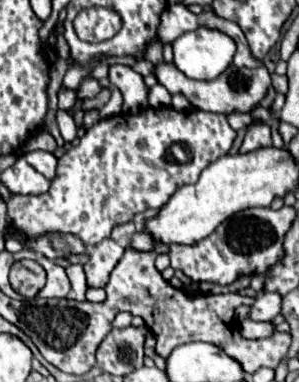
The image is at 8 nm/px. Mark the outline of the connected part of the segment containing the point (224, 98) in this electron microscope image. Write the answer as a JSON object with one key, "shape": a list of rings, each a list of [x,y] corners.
{"shape":[[[159,61],[153,69],[153,75],[157,77],[157,81],[171,93],[171,95],[185,95],[191,105],[199,107],[201,111],[213,111],[213,113],[229,113],[229,111],[245,111],[249,113],[255,105],[259,105],[259,101],[265,97],[269,85],[271,85],[271,75],[267,71],[265,65],[249,69],[249,67],[227,67],[217,79],[213,81],[195,81],[185,77],[173,63],[165,63]]]}

